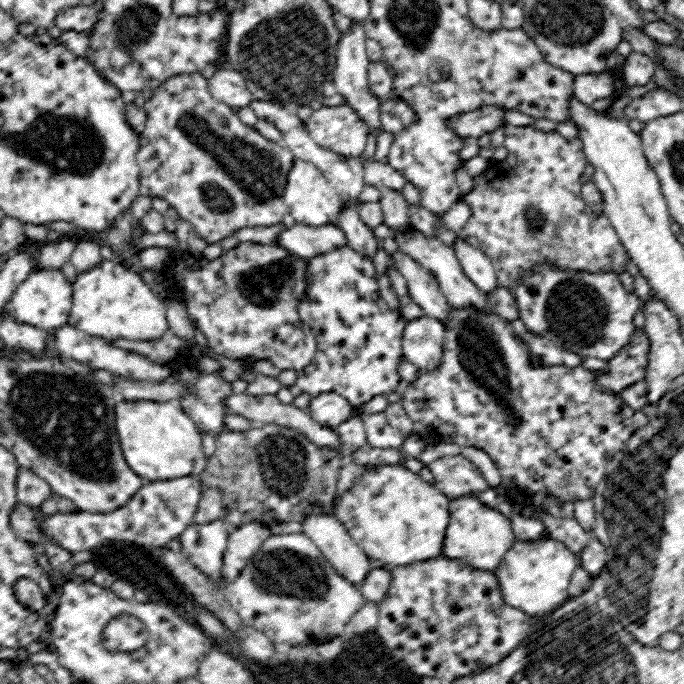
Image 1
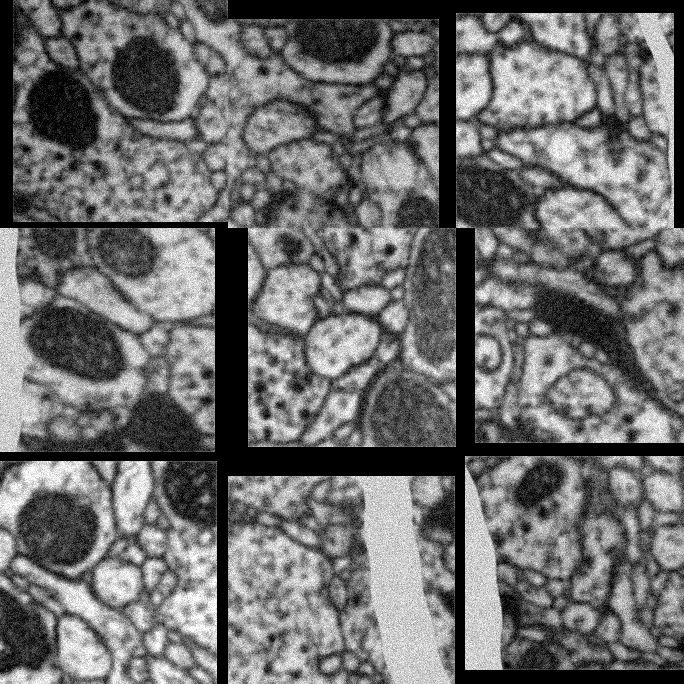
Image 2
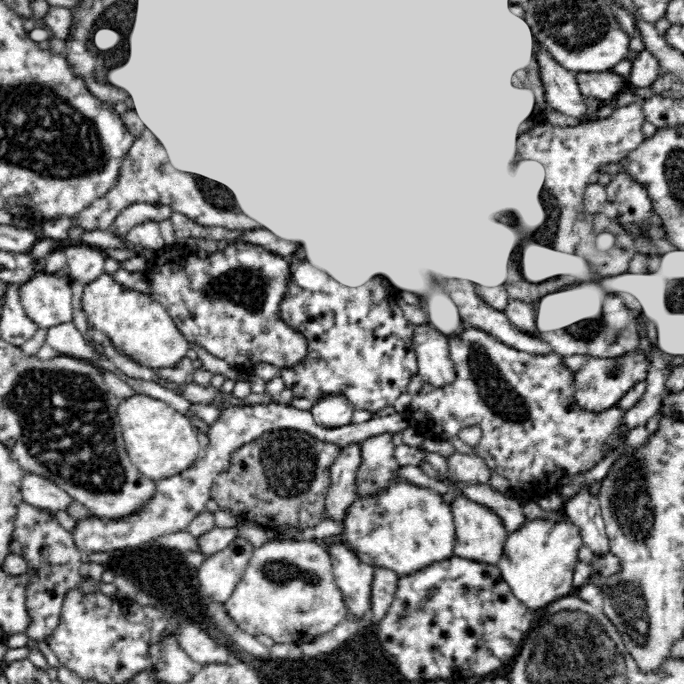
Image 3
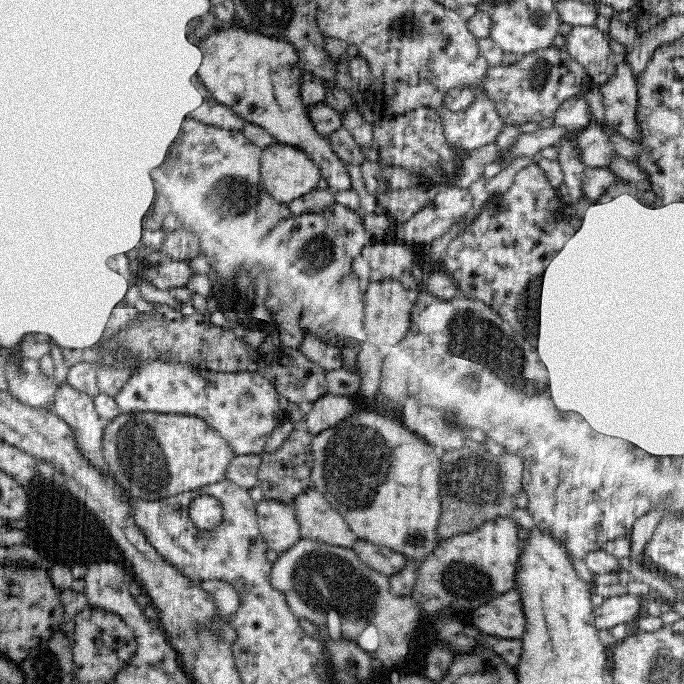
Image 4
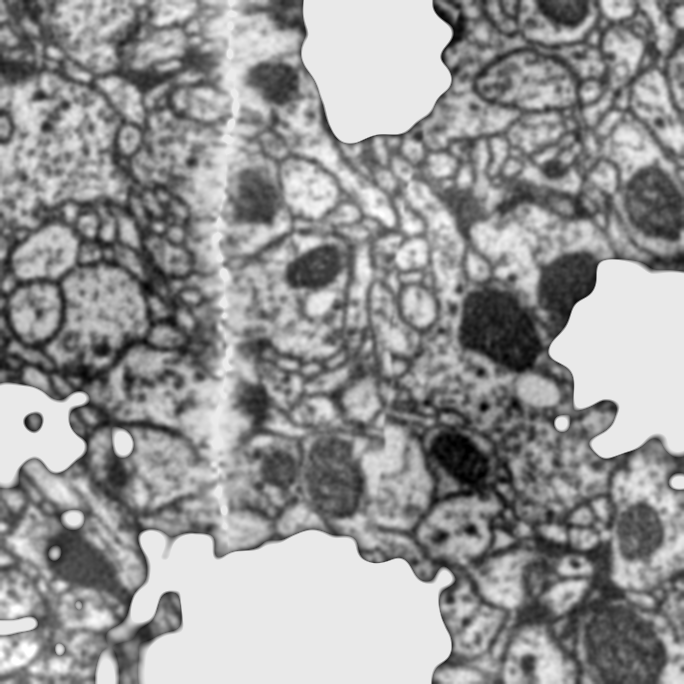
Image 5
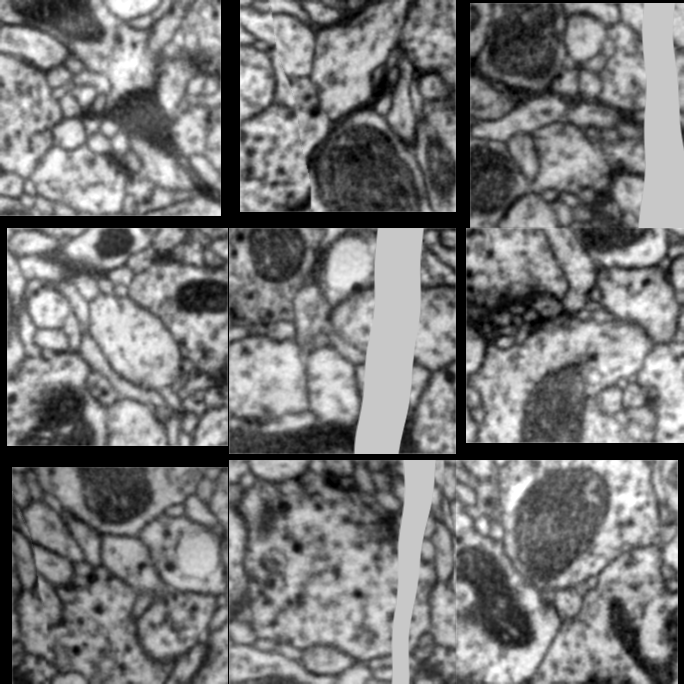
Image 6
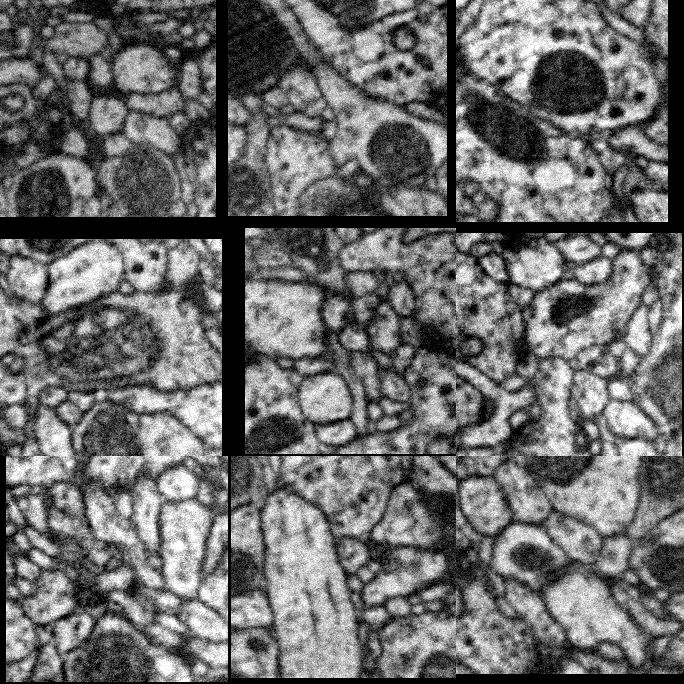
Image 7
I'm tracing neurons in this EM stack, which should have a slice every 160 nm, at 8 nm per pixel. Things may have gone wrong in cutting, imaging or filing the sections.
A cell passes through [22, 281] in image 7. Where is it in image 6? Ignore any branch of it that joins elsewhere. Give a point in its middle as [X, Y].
[49, 309]

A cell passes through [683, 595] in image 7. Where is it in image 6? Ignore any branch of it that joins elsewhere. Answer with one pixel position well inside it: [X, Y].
[346, 56]

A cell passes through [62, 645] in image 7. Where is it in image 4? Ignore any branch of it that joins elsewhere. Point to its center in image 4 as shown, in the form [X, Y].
[331, 410]

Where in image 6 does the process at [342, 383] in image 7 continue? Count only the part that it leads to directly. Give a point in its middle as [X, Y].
[529, 225]

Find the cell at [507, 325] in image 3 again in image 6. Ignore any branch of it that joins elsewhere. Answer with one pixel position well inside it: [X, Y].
[47, 528]

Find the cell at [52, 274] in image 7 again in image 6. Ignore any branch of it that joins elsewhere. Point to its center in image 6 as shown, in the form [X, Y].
[136, 342]

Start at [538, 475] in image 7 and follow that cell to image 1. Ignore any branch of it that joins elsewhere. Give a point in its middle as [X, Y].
[394, 516]

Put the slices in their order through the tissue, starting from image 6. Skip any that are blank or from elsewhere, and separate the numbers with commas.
6, 3, 1, 2, 5, 4, 7

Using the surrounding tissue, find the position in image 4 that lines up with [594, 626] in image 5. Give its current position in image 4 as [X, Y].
[614, 653]

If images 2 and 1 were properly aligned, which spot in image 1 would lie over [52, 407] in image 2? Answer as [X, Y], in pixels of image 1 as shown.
[273, 642]

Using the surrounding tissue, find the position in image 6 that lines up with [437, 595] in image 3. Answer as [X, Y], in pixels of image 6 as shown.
[247, 140]

